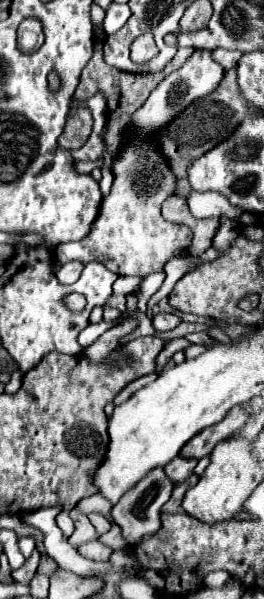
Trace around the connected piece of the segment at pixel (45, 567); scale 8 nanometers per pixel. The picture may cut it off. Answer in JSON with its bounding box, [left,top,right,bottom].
[37,555,59,577]

